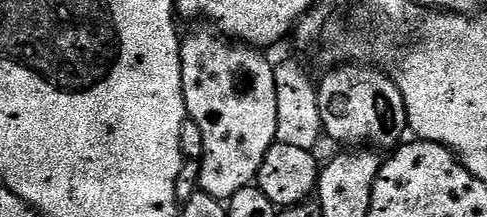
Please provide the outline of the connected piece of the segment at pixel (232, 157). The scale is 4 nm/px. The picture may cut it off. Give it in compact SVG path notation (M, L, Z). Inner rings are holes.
M205 26L198 32L187 35L181 42L181 69L183 70L183 98L188 119L197 123L201 131L201 148L205 153L199 156L201 166L200 191L220 200L229 201L239 190L250 187L261 173L263 158L277 139L276 118L278 99L274 61L264 56L262 49L245 42L234 42L216 27Z

